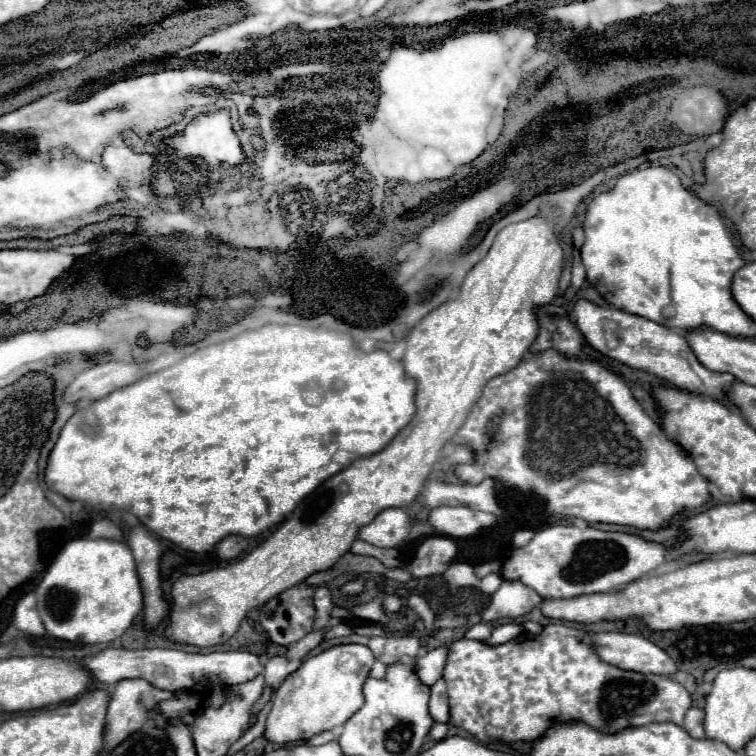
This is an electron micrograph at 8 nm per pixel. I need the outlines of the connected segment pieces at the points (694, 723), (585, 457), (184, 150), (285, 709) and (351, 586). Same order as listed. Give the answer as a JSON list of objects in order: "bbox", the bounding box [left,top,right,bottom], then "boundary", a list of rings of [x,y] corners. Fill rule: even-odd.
[{"bbox":[683,708,705,738],"boundary":[[[689,708],[689,712],[685,714],[685,724],[683,728],[693,736],[693,738],[703,738],[705,730],[703,730],[703,710],[701,708]]]},{"bbox":[451,350,711,530],"boundary":[[[555,350],[535,354],[511,372],[489,380],[481,400],[473,406],[451,444],[469,444],[477,454],[475,464],[455,466],[455,474],[463,482],[479,484],[483,478],[495,478],[509,488],[513,486],[543,498],[549,514],[581,518],[589,524],[603,522],[639,530],[661,530],[677,514],[701,508],[711,498],[709,480],[697,472],[691,456],[663,434],[661,426],[647,416],[617,374],[597,362],[565,358]],[[501,412],[505,420],[495,436],[489,436],[487,422]]]},{"bbox":[159,110,245,166],"boundary":[[[221,110],[221,112],[215,112],[215,114],[201,114],[199,118],[195,118],[195,122],[191,122],[183,134],[171,138],[171,140],[165,140],[165,144],[173,150],[173,154],[169,156],[159,156],[161,162],[169,162],[171,158],[193,158],[193,156],[201,156],[207,164],[211,166],[219,166],[223,162],[231,164],[231,166],[237,166],[245,160],[245,154],[239,146],[239,140],[233,132],[233,124],[231,124],[231,118],[227,114],[227,110]]]},{"bbox":[265,644,375,744],"boundary":[[[337,644],[301,662],[301,668],[291,672],[275,692],[273,708],[267,716],[265,738],[269,742],[287,744],[307,740],[319,732],[333,730],[345,724],[363,704],[363,682],[369,676],[375,656],[363,644]]]},{"bbox":[339,578,365,596],"boundary":[[[365,578],[349,580],[349,582],[345,582],[339,590],[341,590],[343,594],[347,594],[347,596],[357,596],[357,594],[361,594],[361,592],[365,590]]]}]

